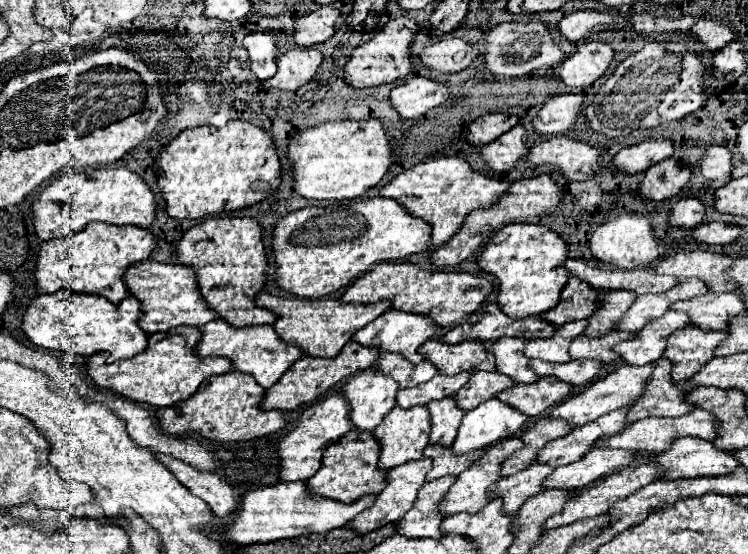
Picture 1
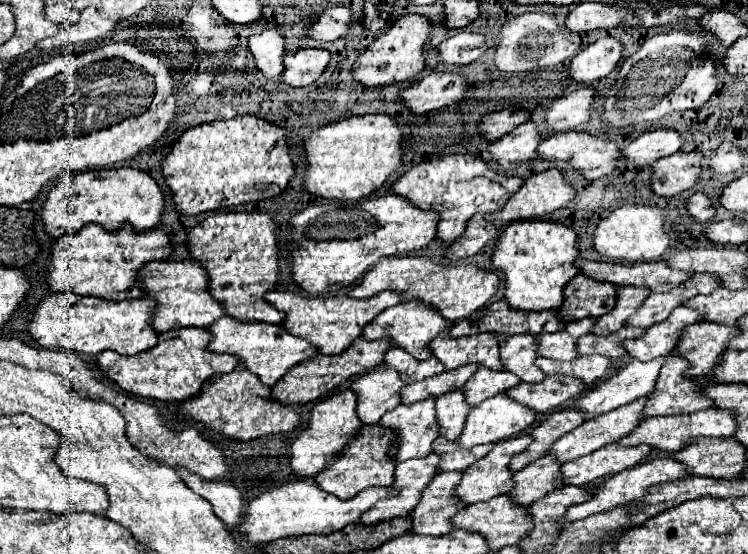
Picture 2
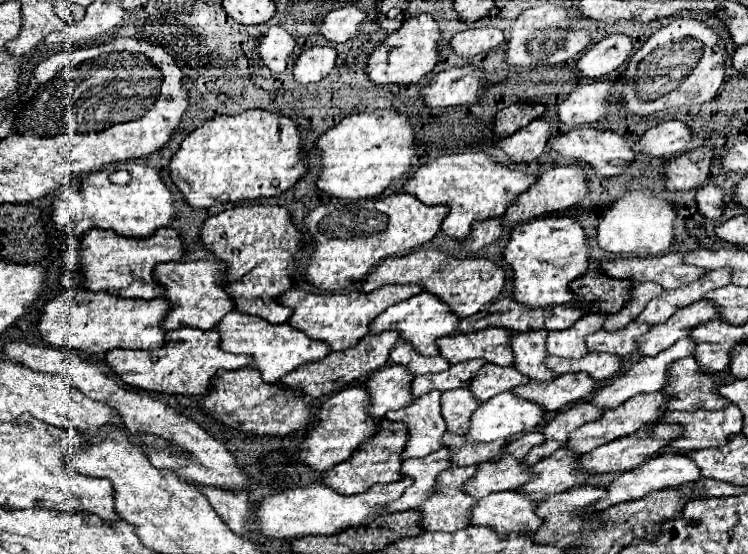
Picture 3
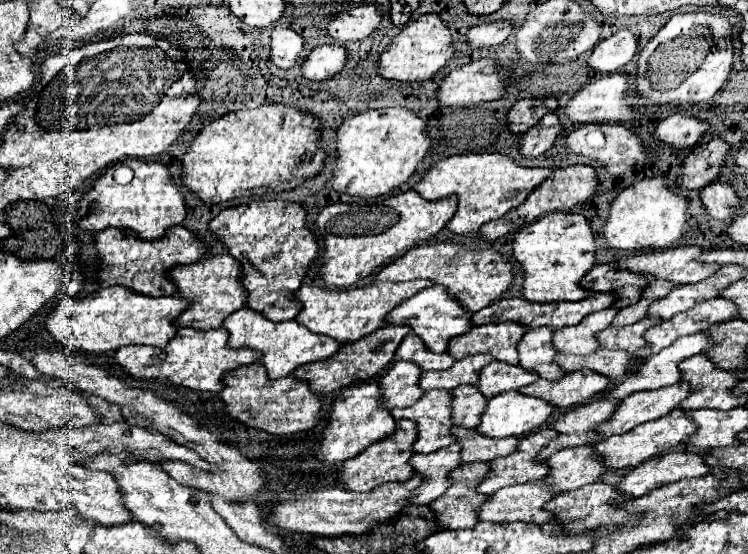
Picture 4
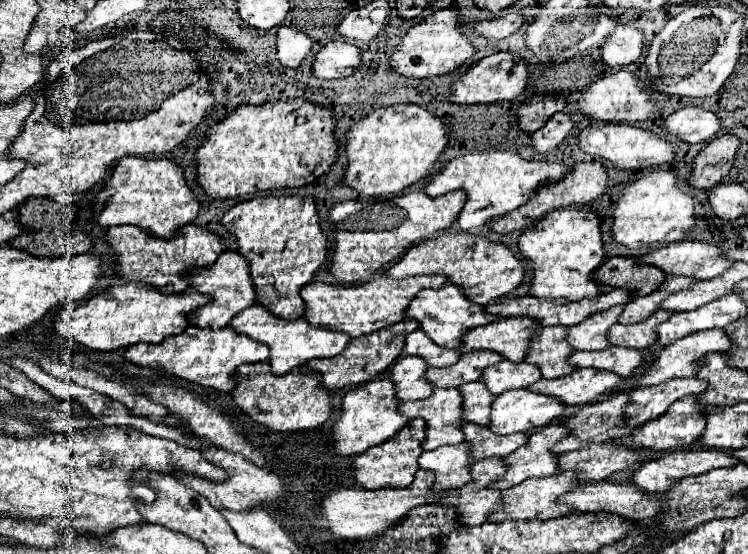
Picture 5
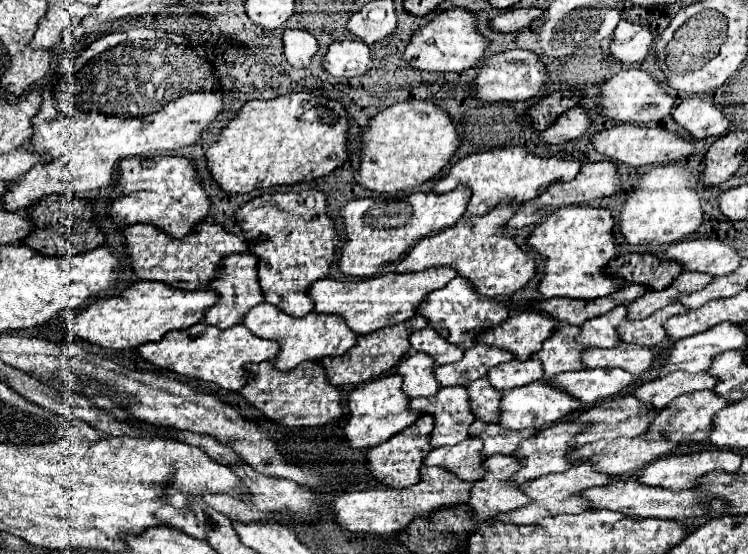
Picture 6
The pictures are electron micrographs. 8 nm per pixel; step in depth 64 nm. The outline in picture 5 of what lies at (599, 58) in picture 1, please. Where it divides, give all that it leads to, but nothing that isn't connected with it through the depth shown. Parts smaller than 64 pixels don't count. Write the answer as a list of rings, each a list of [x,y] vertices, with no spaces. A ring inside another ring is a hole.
[[[618,24],[614,34],[608,36],[608,40],[602,46],[600,60],[606,62],[610,68],[620,68],[632,62],[638,62],[644,52],[644,34],[630,26],[630,24]]]

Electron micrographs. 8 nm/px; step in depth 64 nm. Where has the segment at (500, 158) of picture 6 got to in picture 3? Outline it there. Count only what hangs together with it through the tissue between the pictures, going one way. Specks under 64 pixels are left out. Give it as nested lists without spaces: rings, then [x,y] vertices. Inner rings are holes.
[[[464,152],[464,154],[442,156],[426,162],[424,166],[418,168],[414,178],[410,178],[404,184],[404,190],[414,194],[424,204],[450,206],[450,214],[444,218],[442,230],[450,238],[464,240],[472,232],[474,222],[502,216],[506,208],[514,204],[518,196],[524,194],[536,180],[538,174],[526,174],[522,170],[514,170],[506,164],[492,160],[488,154]]]

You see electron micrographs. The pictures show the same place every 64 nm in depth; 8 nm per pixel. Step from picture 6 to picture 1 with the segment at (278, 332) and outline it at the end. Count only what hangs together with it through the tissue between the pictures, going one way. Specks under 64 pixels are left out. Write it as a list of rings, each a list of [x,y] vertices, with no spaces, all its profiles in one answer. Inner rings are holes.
[[[222,318],[214,320],[214,322],[208,322],[206,326],[200,328],[202,330],[202,340],[200,344],[196,346],[198,354],[200,356],[226,356],[232,360],[232,366],[234,370],[240,370],[240,372],[246,372],[246,374],[252,374],[256,378],[256,382],[262,386],[262,388],[270,388],[274,386],[280,376],[296,362],[300,360],[306,352],[296,346],[296,344],[286,344],[272,326],[264,324],[264,326],[244,326],[244,328],[236,328],[228,322],[224,322]]]

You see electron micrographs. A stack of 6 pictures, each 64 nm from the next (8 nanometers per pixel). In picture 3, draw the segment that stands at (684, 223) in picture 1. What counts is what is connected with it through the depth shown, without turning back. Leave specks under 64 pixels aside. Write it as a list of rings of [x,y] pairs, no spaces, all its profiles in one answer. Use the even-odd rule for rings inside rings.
[[[706,184],[704,188],[698,190],[696,194],[696,204],[698,210],[712,220],[720,220],[724,216],[726,210],[726,202],[724,202],[724,190],[716,184]]]

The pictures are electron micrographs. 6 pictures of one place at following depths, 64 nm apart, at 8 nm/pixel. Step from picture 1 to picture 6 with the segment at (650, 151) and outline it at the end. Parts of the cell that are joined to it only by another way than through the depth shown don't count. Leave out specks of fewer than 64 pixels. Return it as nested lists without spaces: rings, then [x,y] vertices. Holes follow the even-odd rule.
[[[696,94],[686,96],[676,106],[674,120],[696,138],[722,136],[732,126],[732,120],[712,98]]]

